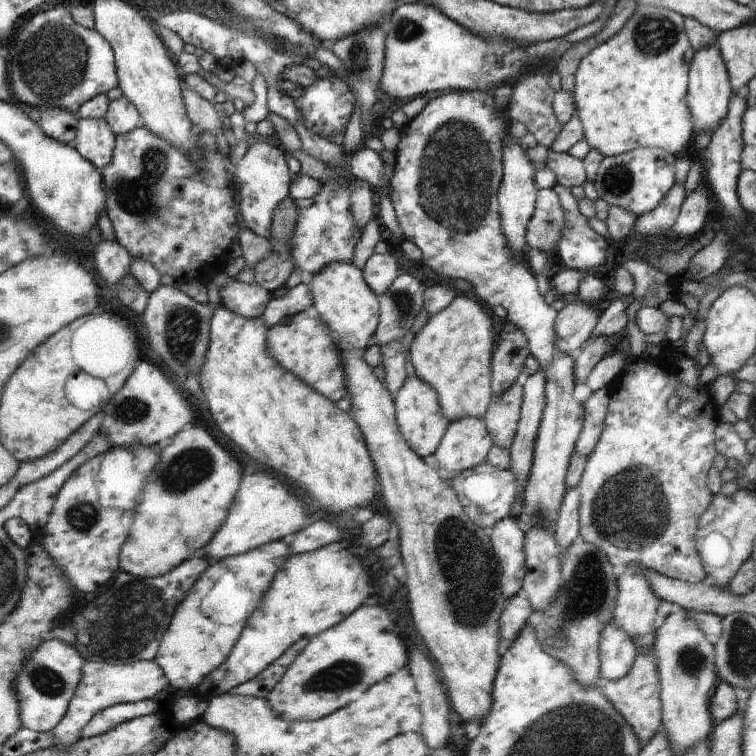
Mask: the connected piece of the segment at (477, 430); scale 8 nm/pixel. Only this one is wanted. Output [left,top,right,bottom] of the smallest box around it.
[435,418,493,480]

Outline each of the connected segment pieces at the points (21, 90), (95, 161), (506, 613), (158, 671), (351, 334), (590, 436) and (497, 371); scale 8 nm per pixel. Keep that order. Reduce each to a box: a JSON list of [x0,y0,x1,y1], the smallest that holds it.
[[6,5,118,114],[72,117,115,169],[499,592,533,651],[52,660,171,750],[308,262,379,348],[576,389,610,457],[491,322,531,396]]

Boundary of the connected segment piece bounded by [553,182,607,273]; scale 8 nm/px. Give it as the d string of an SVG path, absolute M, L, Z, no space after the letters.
M556 182L553 189L566 212L566 226L563 228L562 240L556 248L556 257L566 268L583 273L596 266L603 267L606 240L588 226L588 218L580 213L577 198L569 188Z

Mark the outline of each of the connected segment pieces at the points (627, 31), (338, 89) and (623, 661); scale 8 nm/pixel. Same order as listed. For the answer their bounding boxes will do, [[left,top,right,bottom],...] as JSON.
[[574,5,695,157],[288,73,355,138],[599,622,636,682]]

